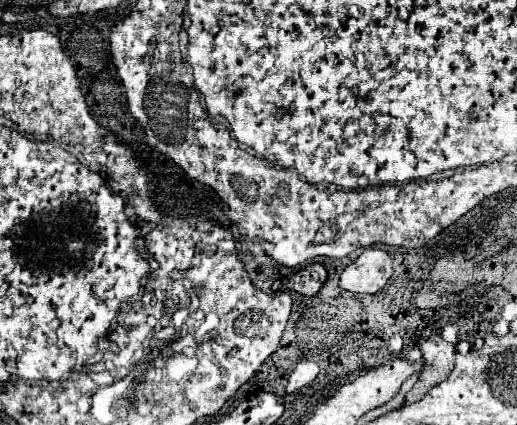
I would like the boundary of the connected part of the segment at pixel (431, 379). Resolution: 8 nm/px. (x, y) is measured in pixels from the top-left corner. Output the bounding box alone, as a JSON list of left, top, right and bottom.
[404,334,456,404]

